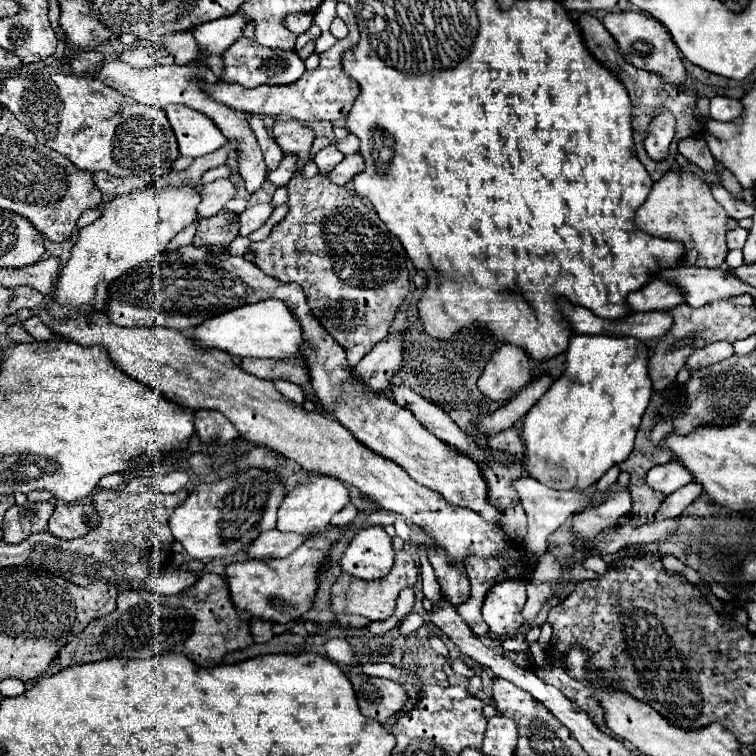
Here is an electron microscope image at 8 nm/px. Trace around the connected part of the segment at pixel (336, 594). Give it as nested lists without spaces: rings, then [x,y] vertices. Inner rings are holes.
[[[398,552],[396,554],[396,562],[390,570],[390,574],[382,580],[374,580],[374,582],[366,582],[360,578],[354,578],[346,572],[342,572],[338,576],[338,580],[332,586],[332,610],[336,614],[358,614],[358,616],[366,616],[368,620],[386,620],[392,616],[394,608],[396,608],[396,598],[400,594],[402,588],[412,586],[416,582],[418,576],[418,568],[412,560],[412,556],[408,552]]]

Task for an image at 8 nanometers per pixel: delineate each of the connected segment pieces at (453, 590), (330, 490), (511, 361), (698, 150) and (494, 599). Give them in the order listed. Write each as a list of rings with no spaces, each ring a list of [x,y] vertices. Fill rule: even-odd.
[[[430,550],[428,558],[430,558],[430,564],[436,572],[436,578],[438,578],[438,584],[442,588],[444,598],[452,606],[460,606],[462,602],[466,602],[470,598],[470,580],[468,580],[468,576],[458,566],[454,566],[452,560],[444,554],[438,554],[438,552]]]
[[[326,474],[310,476],[306,482],[298,484],[282,500],[282,504],[278,508],[276,528],[280,528],[282,532],[296,532],[296,534],[322,532],[330,524],[330,518],[336,512],[340,512],[348,502],[350,502],[350,492],[348,492],[348,488],[344,488],[344,482],[342,480],[338,480],[334,476],[326,476]]]
[[[502,344],[478,378],[480,392],[496,402],[514,398],[530,382],[530,358],[514,344]]]
[[[688,138],[688,140],[680,140],[678,142],[678,152],[688,158],[692,164],[700,166],[704,172],[712,172],[718,174],[720,166],[714,160],[714,156],[710,154],[704,138]]]
[[[510,578],[492,586],[486,594],[482,614],[490,632],[506,636],[522,626],[520,610],[526,602],[526,582],[522,578]]]

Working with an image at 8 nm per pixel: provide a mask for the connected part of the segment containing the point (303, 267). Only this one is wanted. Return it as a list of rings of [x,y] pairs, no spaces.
[[[300,170],[288,182],[288,214],[284,220],[264,238],[262,242],[252,242],[250,252],[254,254],[254,264],[268,276],[280,282],[296,282],[308,294],[312,302],[312,314],[316,314],[322,326],[344,346],[348,354],[348,364],[354,368],[380,340],[386,338],[392,318],[408,294],[410,270],[406,266],[406,252],[396,236],[392,236],[384,222],[378,218],[374,208],[360,200],[358,194],[348,188],[340,188],[328,180],[328,176],[314,176],[302,180]]]

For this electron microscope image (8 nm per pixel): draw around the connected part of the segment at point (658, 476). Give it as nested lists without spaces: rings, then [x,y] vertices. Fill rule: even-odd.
[[[678,460],[658,464],[650,468],[648,474],[644,476],[644,484],[662,494],[672,494],[674,490],[686,486],[688,482],[692,482],[692,476],[688,474],[688,470],[684,470],[684,466]]]

